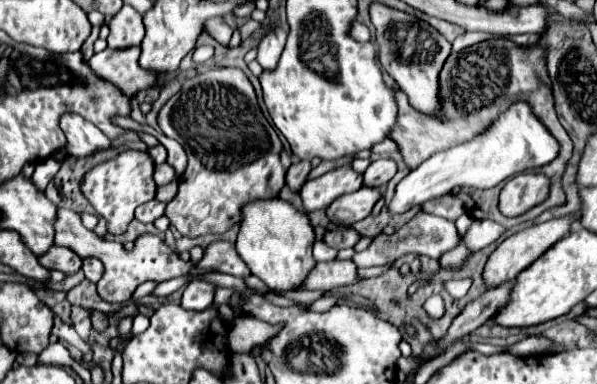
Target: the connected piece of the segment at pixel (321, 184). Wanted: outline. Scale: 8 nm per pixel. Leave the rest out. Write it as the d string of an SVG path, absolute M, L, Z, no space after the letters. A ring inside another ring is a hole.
M341 166L315 180L305 182L299 194L305 210L315 212L315 210L325 210L335 198L355 192L361 186L363 186L363 176L357 174L353 168Z

